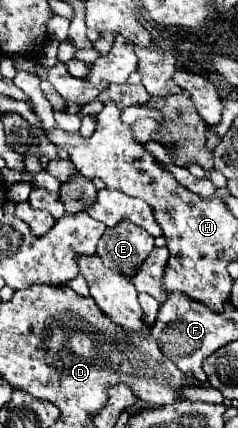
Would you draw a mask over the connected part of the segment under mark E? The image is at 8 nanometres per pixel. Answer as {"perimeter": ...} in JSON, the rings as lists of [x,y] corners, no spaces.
{"perimeter":[[[122,220],[114,228],[106,228],[96,246],[96,254],[108,268],[120,270],[124,276],[134,276],[152,248],[154,238],[146,230],[130,220]]]}

